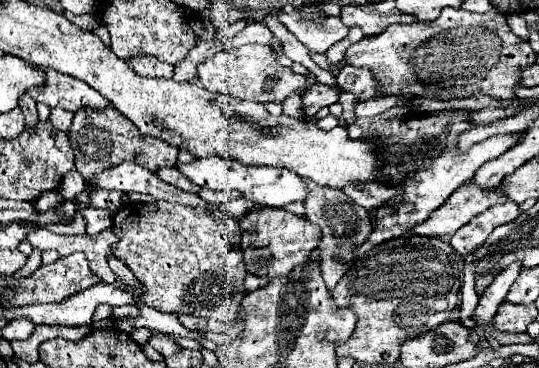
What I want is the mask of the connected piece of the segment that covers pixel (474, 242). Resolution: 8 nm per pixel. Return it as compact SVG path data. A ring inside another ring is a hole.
M506 201L502 205L494 205L490 209L486 209L484 213L476 215L474 219L470 219L466 225L462 225L454 237L450 239L450 245L460 253L460 255L468 255L474 249L482 247L484 241L488 239L488 235L504 223L514 221L520 215L518 203L514 201Z

